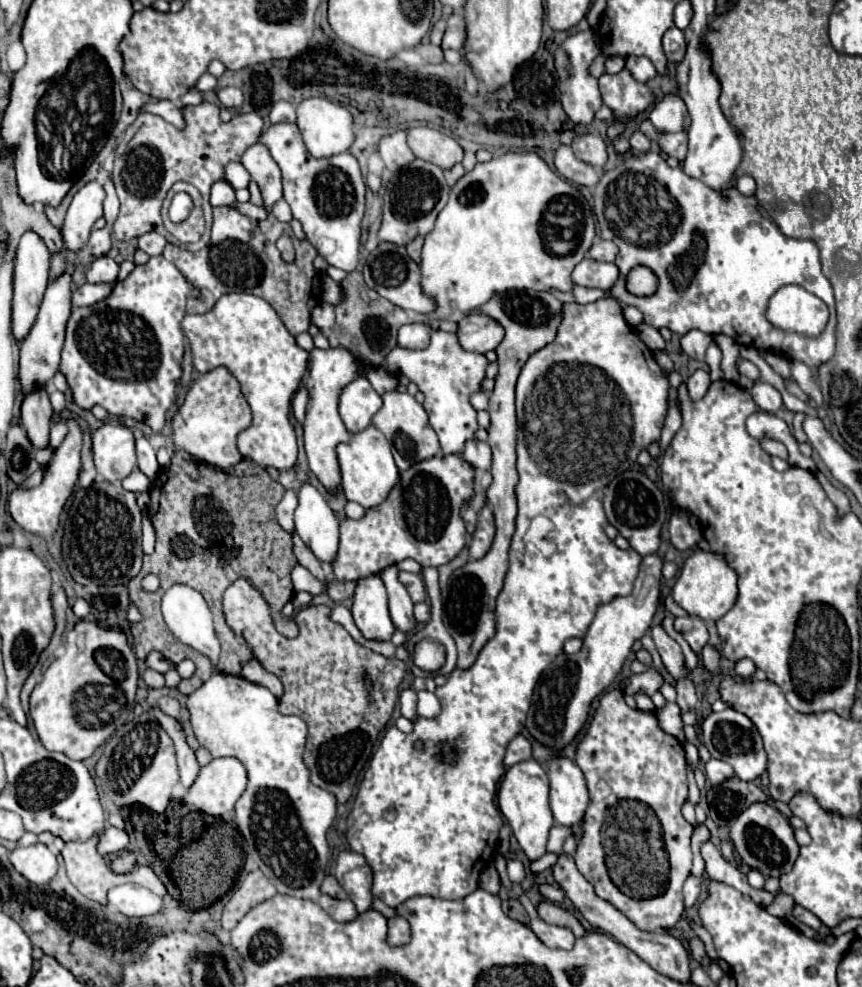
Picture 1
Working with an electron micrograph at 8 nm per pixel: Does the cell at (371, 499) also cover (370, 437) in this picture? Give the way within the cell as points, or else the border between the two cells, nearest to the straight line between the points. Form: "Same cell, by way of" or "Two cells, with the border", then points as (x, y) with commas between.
Same cell, by way of (373, 468)

